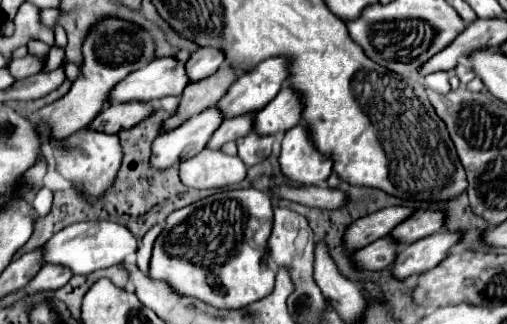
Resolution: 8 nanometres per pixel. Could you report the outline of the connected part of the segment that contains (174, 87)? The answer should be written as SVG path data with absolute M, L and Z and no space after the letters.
M158 57L130 73L112 91L112 101L158 101L168 95L182 95L188 81L182 61L176 57Z

